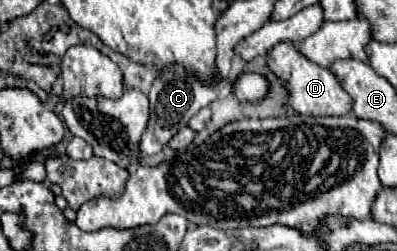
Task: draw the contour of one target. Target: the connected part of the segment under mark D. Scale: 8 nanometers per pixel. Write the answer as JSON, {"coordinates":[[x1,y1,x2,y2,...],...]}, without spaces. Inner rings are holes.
{"coordinates":[[281,42,269,52,269,68,277,72,277,76,285,78,291,88,289,106,297,114,313,114,313,116,345,116,351,112,353,98,341,88,331,68,317,66,315,62,309,62,305,54,297,50,293,42]]}

